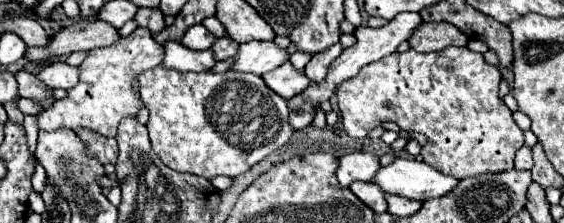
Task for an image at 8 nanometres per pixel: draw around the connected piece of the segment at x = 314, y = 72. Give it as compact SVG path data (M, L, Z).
M333 44L331 48L323 50L323 52L317 52L311 62L305 66L305 74L313 80L313 82L323 82L325 80L325 72L329 70L329 66L341 56L343 48L341 44Z

